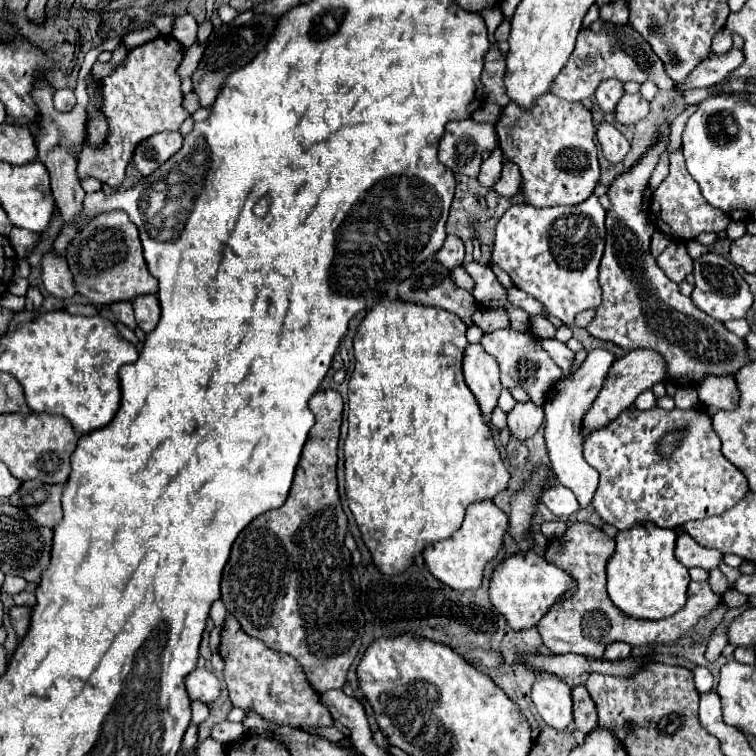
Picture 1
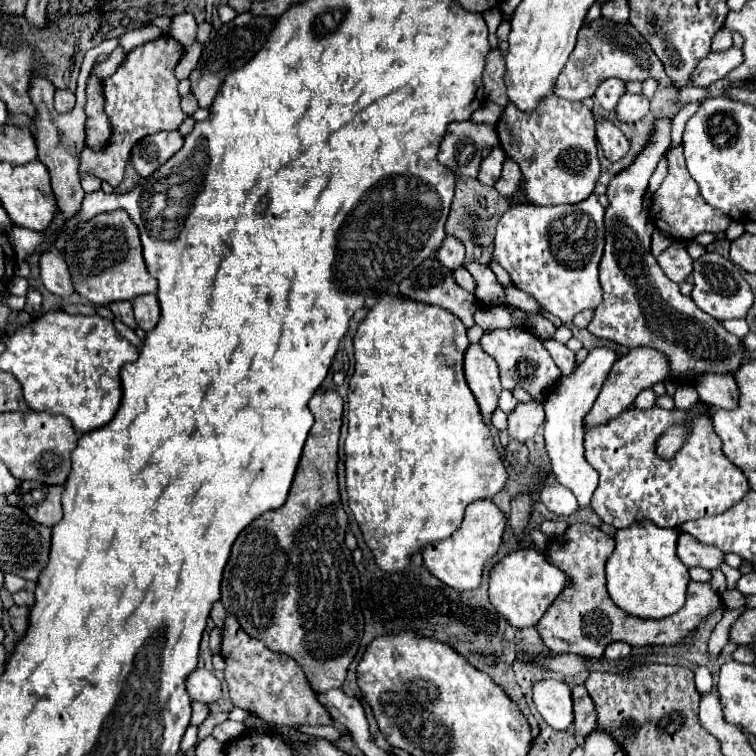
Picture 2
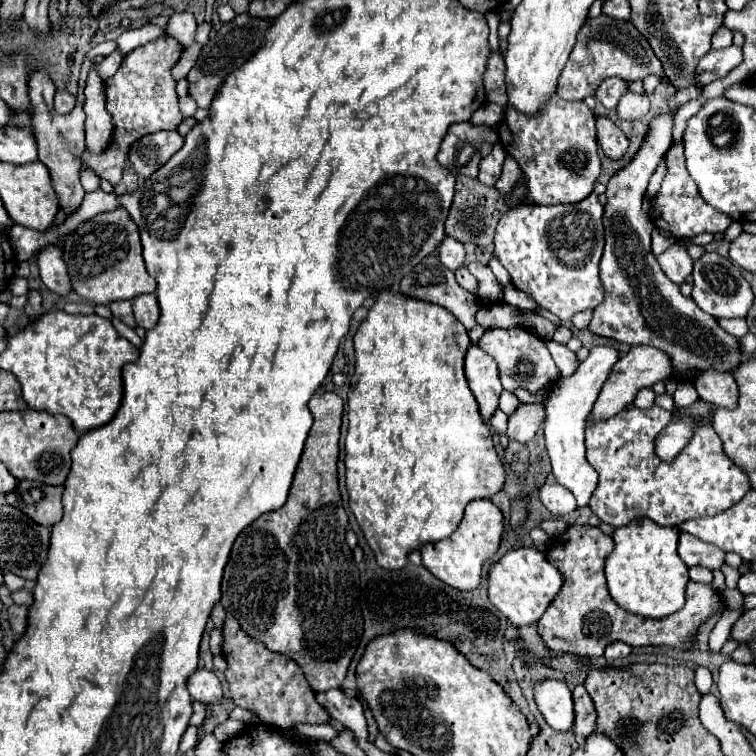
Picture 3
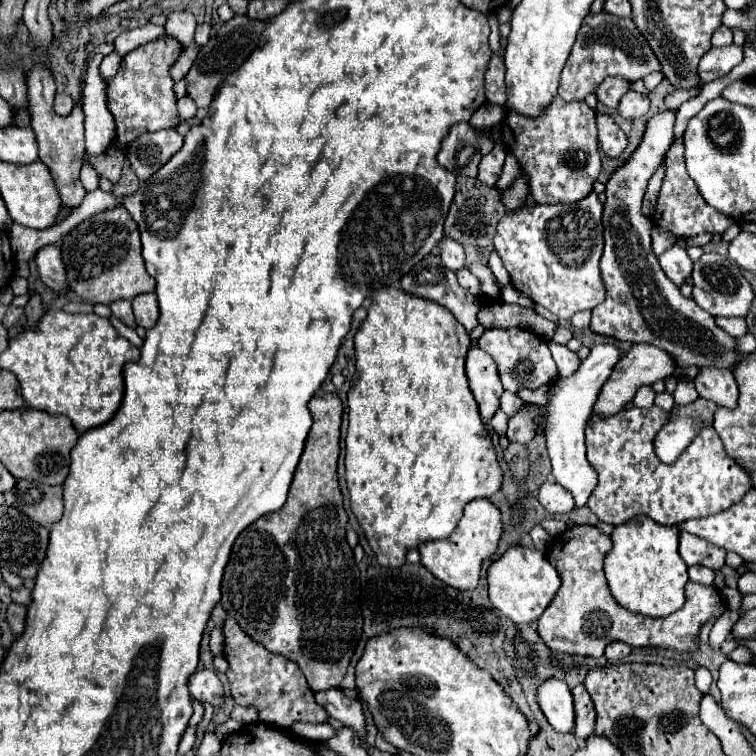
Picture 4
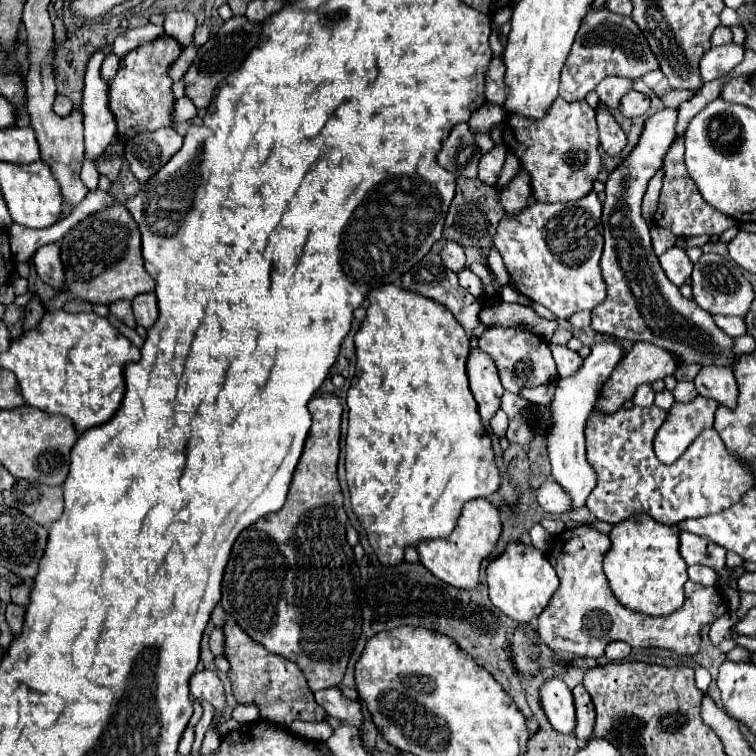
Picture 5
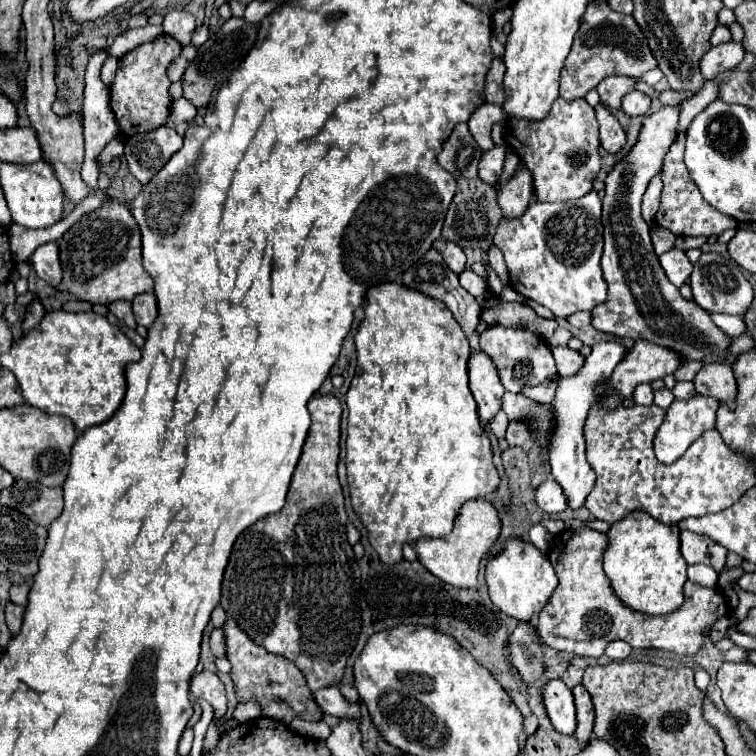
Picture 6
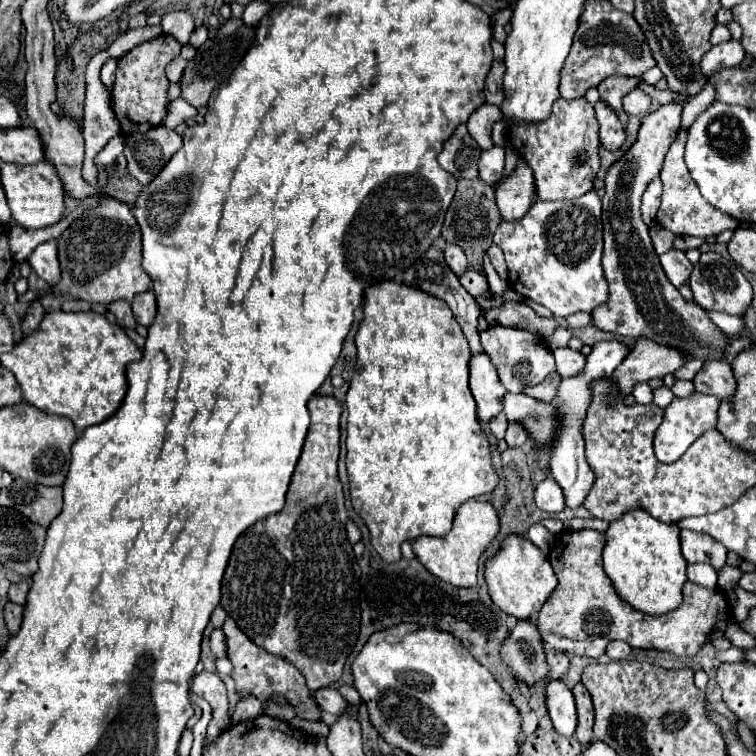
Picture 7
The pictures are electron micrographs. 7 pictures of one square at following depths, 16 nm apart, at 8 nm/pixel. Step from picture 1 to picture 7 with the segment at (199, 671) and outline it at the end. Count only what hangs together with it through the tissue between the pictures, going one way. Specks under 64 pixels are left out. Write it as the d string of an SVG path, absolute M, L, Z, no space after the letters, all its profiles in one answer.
M200 672L192 680L192 690L204 698L212 706L212 720L208 724L208 738L218 736L222 726L230 724L228 716L228 698L226 698L226 686L214 672Z

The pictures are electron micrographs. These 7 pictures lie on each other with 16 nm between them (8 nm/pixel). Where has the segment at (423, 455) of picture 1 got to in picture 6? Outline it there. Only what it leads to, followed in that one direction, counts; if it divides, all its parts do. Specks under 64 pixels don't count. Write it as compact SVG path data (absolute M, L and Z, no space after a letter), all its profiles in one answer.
M384 282L384 284L368 288L364 312L366 312L366 316L356 332L356 338L354 338L356 348L358 348L356 374L354 374L350 388L346 392L346 406L348 406L348 414L350 414L348 416L348 438L346 438L348 486L350 486L352 508L362 518L364 526L368 528L372 548L376 548L382 562L394 564L394 562L402 560L402 544L404 542L416 542L420 536L430 536L430 538L446 536L454 526L454 520L458 516L460 506L466 500L492 494L500 482L500 476L492 464L490 440L488 440L488 436L484 436L484 430L480 426L480 418L476 414L476 402L474 402L474 396L470 394L470 388L468 388L470 346L468 346L468 340L466 340L460 324L454 320L452 312L448 310L448 306L440 300L432 300L430 296L424 296L422 292L416 292L412 288L404 288L402 284Z

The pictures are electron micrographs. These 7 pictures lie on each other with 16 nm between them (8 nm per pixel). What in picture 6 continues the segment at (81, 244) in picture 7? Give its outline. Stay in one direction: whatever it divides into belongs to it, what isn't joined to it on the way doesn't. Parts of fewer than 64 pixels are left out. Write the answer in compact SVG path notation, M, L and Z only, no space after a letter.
M110 200L98 210L88 212L58 240L62 282L56 292L72 294L90 304L110 304L114 300L132 300L136 294L154 288L152 278L142 268L142 242L138 224L126 204Z

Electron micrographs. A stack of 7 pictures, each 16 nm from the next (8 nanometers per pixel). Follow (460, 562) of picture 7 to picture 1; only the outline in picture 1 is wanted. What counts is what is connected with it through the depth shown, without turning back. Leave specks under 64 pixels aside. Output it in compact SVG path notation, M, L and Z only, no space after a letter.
M492 500L470 504L466 508L466 516L460 530L456 530L450 538L434 542L422 550L424 564L436 578L440 578L440 582L448 584L450 588L476 590L482 582L486 562L490 562L502 546L506 528L508 516Z

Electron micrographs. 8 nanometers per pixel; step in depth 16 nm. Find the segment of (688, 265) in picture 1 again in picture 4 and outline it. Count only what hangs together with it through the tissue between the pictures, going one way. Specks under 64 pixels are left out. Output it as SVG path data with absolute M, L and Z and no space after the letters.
M676 244L668 248L664 254L660 254L660 266L676 286L682 286L686 278L692 274L692 260L688 258L686 248Z

